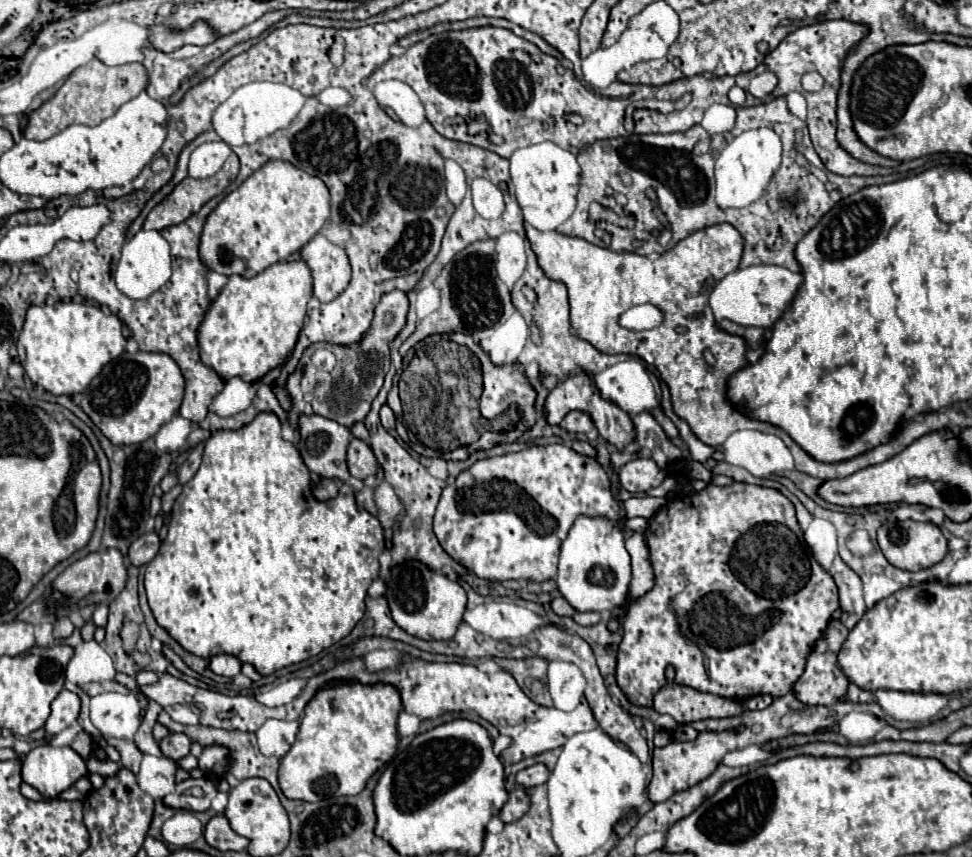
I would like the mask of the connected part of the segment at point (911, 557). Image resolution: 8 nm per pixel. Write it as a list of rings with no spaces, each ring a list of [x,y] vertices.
[[[914,520],[886,522],[878,528],[878,544],[880,544],[884,556],[890,560],[890,564],[894,564],[902,570],[910,570],[910,572],[918,572],[918,570],[934,566],[948,552],[946,536],[932,522],[914,522]]]

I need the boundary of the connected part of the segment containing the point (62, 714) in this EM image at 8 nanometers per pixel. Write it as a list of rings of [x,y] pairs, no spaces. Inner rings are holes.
[[[62,690],[54,700],[52,700],[52,714],[46,720],[44,730],[48,734],[58,734],[64,728],[68,728],[76,718],[78,718],[78,710],[80,710],[80,700],[74,692],[70,690]]]

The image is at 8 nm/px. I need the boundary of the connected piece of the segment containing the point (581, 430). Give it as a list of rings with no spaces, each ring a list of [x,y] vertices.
[[[578,410],[566,414],[566,418],[564,418],[558,426],[560,426],[562,430],[570,432],[570,434],[586,434],[586,432],[590,432],[590,430],[594,428],[590,416],[586,416],[584,412],[578,412]]]

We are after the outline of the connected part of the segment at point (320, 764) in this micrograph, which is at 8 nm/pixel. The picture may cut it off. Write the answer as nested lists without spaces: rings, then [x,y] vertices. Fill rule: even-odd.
[[[330,682],[322,686],[314,698],[306,704],[304,716],[300,720],[300,730],[290,752],[280,760],[278,782],[286,798],[318,802],[332,796],[360,794],[366,788],[370,776],[380,770],[398,750],[398,714],[402,712],[402,698],[392,684],[348,684]]]

